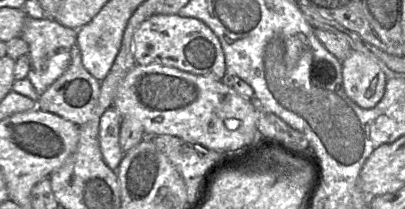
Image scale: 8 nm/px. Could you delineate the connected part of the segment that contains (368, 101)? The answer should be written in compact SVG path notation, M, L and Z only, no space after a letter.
M351 51L342 62L342 75L347 96L359 107L372 109L383 98L387 77L373 58Z

